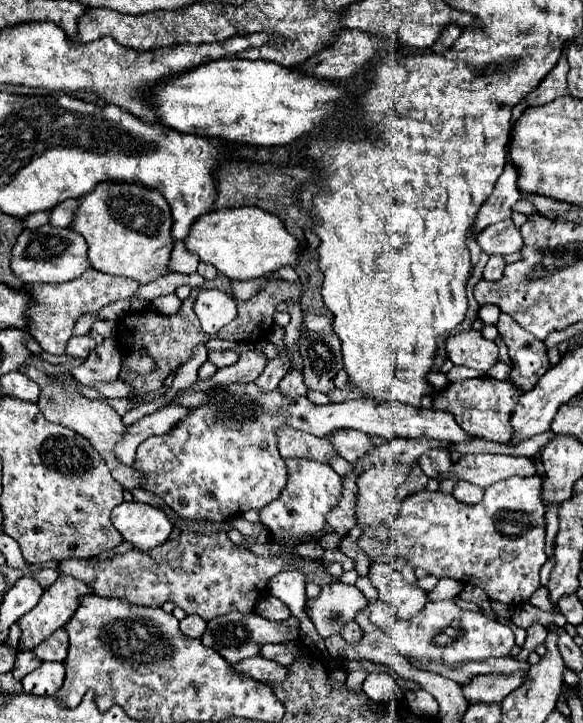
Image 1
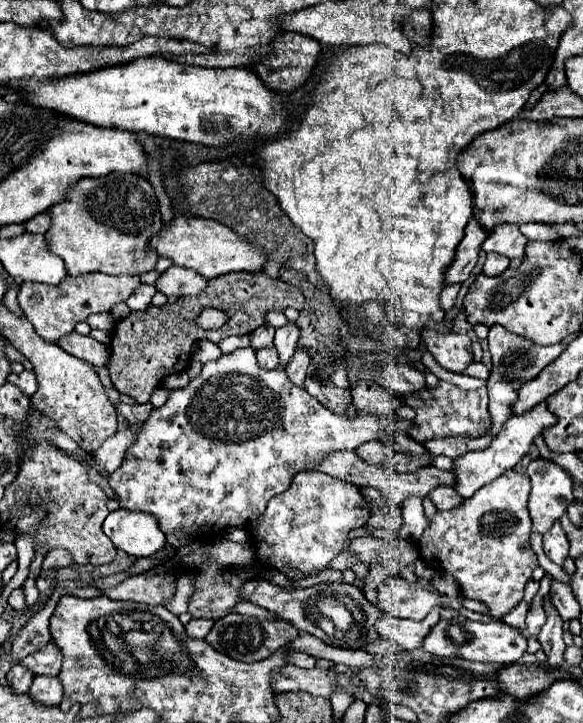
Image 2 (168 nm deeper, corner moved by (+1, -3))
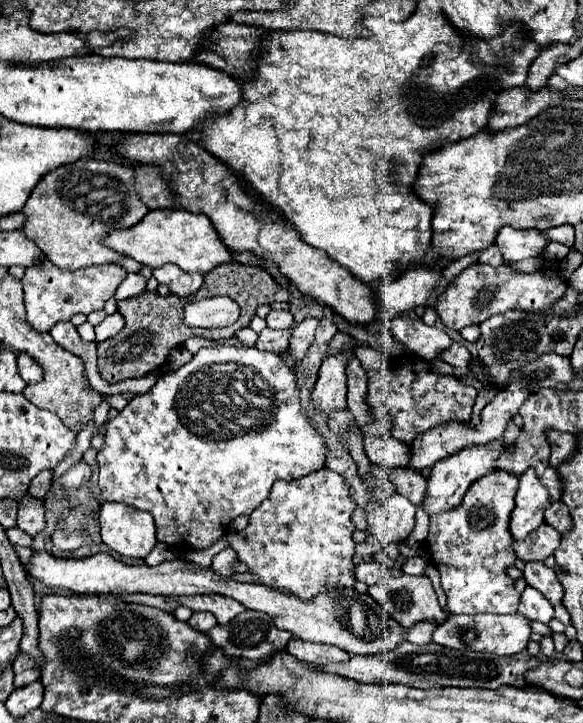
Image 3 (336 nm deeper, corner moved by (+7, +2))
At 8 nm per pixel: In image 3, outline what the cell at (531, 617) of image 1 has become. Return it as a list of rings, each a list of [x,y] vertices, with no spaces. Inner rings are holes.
[[[420,622],[412,628],[404,628],[404,640],[410,640],[410,642],[416,642],[416,644],[428,644],[430,642],[430,634],[434,632],[438,624],[434,622]]]

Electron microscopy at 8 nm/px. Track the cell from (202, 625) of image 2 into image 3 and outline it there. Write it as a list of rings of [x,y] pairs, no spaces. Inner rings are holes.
[[[194,612],[188,620],[188,624],[198,630],[198,632],[208,632],[210,628],[216,626],[216,618],[210,612]]]

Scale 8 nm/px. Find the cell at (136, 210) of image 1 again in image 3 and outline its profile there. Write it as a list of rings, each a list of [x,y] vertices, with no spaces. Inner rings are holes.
[[[82,158],[74,164],[60,166],[50,174],[46,174],[32,190],[28,202],[22,208],[22,212],[26,214],[26,224],[22,230],[30,240],[36,242],[36,246],[44,252],[44,256],[58,268],[80,270],[96,264],[114,264],[126,256],[104,246],[102,240],[112,232],[112,228],[130,228],[148,214],[148,206],[140,200],[134,184],[136,184],[134,170],[130,166],[116,164],[116,162]]]

